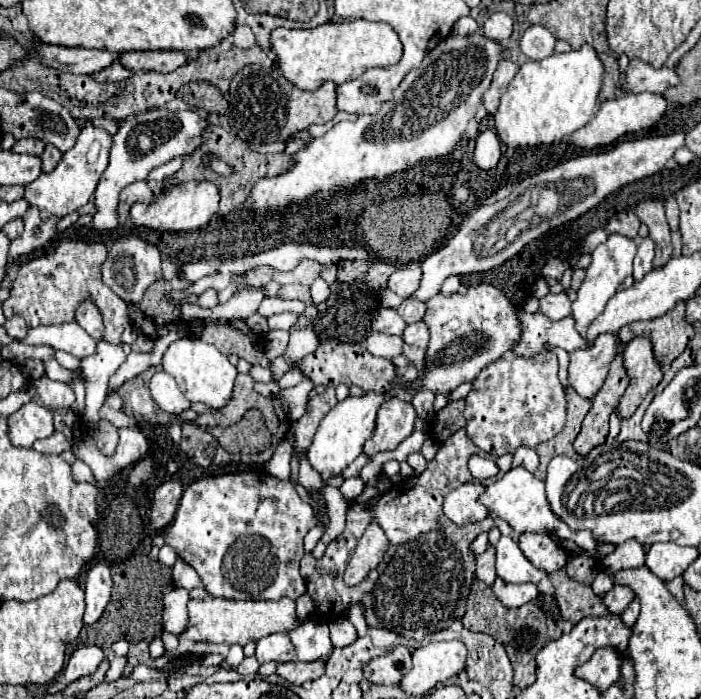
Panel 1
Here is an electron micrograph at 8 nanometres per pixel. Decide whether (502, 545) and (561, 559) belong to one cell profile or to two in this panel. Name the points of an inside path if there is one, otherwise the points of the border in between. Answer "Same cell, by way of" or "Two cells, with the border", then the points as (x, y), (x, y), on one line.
Two cells, with the border (518, 541), (519, 548), (527, 557), (527, 560), (549, 576)

